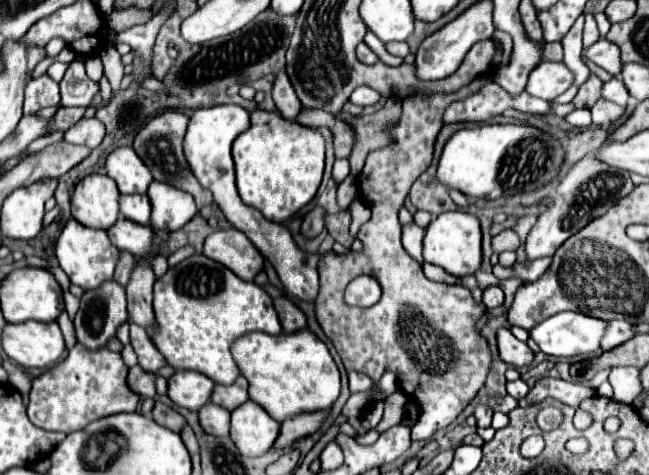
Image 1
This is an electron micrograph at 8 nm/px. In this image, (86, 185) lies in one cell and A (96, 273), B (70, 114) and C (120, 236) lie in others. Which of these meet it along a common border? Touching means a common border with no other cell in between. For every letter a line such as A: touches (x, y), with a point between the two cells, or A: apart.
A: touches (87, 225)
B: apart
C: touches (113, 223)

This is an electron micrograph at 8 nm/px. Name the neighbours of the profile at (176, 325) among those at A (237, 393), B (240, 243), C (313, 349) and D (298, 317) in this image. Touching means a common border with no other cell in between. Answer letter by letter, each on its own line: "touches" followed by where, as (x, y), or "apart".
A: touches (229, 383)
B: touches (226, 267)
C: touches (243, 335)
D: touches (277, 314)

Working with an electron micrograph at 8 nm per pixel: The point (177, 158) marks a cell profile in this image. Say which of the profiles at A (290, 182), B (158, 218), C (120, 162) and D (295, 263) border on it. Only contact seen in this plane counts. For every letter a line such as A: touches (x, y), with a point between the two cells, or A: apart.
A: apart
B: touches (180, 189)
C: touches (142, 160)
D: touches (190, 168)

